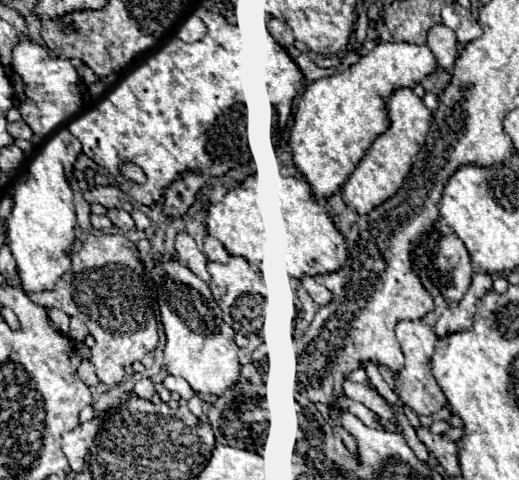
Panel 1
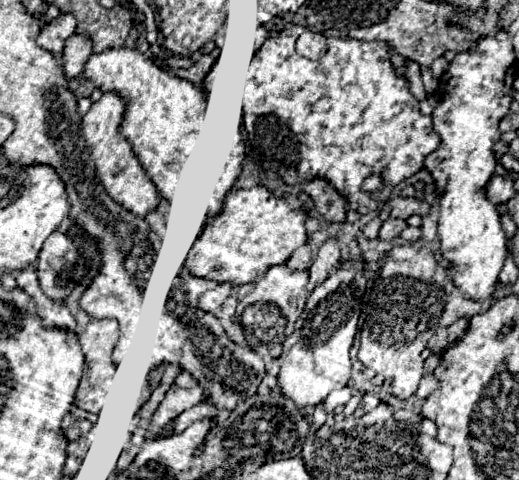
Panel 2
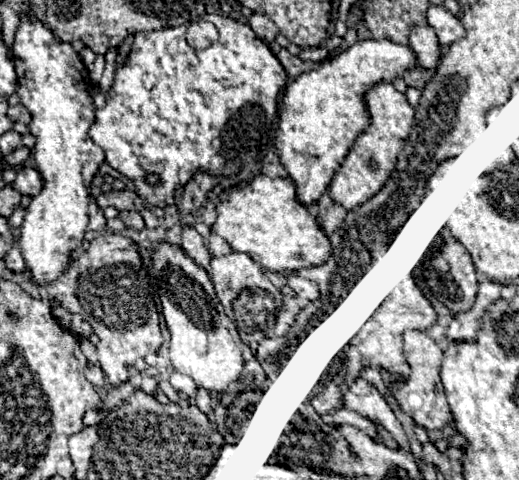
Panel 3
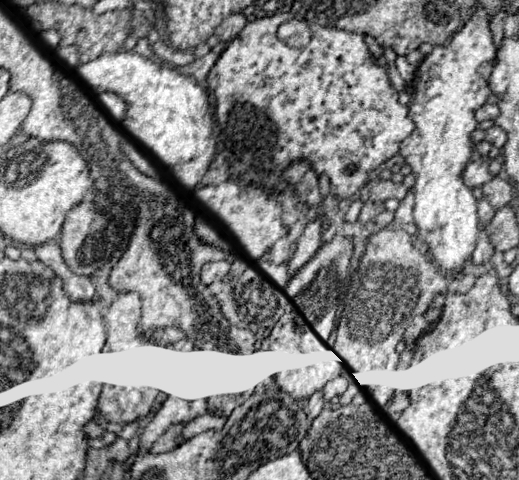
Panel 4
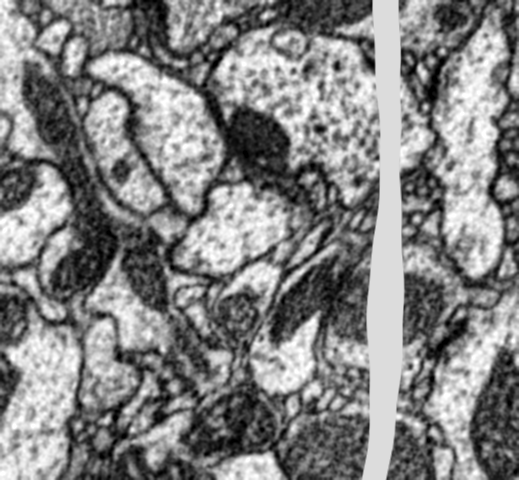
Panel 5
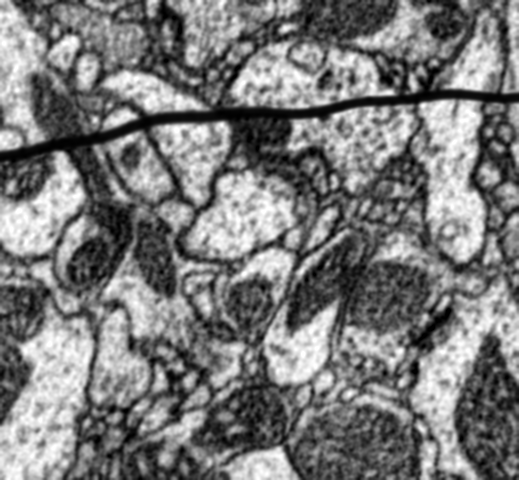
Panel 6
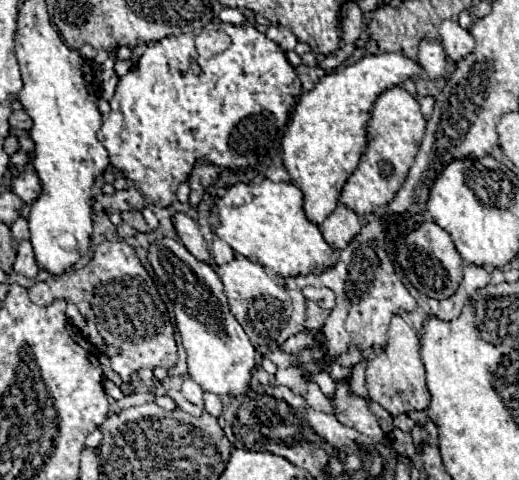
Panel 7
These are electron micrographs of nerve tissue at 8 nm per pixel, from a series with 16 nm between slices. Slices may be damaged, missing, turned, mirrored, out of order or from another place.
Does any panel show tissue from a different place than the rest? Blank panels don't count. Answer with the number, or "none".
none

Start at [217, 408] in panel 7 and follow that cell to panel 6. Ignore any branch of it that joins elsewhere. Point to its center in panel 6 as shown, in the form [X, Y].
[303, 395]

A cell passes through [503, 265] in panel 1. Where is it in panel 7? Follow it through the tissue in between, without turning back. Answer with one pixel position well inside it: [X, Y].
[477, 200]

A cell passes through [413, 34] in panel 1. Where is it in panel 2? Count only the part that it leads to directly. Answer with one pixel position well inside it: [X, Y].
[108, 29]

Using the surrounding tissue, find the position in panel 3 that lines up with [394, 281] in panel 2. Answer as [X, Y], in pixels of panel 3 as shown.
[127, 267]

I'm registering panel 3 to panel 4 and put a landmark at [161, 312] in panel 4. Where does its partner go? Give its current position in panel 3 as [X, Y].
[381, 349]

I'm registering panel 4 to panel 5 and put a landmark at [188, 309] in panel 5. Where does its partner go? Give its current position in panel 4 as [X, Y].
[210, 286]

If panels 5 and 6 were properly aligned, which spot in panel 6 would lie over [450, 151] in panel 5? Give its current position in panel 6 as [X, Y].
[433, 137]

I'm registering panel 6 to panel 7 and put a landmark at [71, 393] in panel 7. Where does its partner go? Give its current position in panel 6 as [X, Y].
[446, 384]

